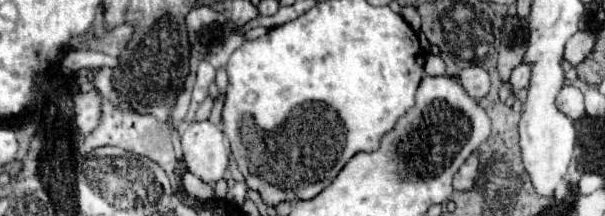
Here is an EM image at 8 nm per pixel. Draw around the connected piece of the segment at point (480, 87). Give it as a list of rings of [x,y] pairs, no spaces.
[[[476,65],[460,71],[460,83],[468,91],[468,95],[472,95],[474,99],[482,99],[490,89],[488,73],[482,67],[476,67]]]

